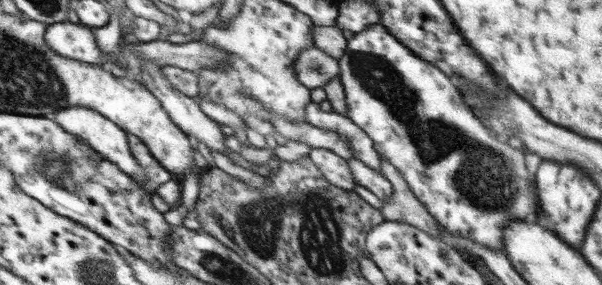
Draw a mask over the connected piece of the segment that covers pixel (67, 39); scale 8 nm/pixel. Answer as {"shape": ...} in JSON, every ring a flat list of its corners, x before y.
{"shape":[[70,21,49,25,47,28,48,46,60,56,78,59,94,65,102,65,102,50,94,38,90,26,70,23]]}

